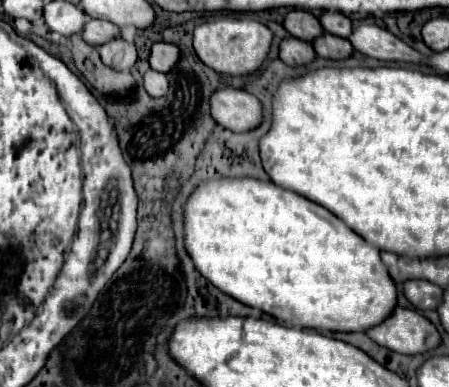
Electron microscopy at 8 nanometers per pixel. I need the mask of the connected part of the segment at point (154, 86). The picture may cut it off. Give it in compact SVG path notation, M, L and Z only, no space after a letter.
M146 71L144 73L144 89L152 97L162 97L168 91L168 79L164 73L158 71Z

